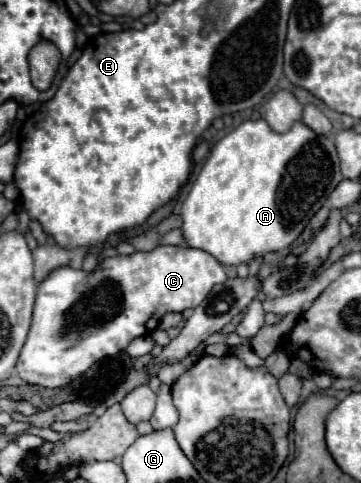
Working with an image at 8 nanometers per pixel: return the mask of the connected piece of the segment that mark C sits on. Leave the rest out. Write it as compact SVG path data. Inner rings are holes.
M160 245L148 253L132 253L132 255L116 255L106 257L94 271L82 271L74 267L56 267L50 271L42 283L38 283L38 295L32 313L32 325L28 339L22 347L22 353L16 363L18 375L30 383L40 387L64 387L76 375L82 375L104 357L114 357L116 353L124 351L126 345L136 339L152 333L160 317L170 311L182 313L184 309L198 307L206 295L212 291L214 285L224 283L226 271L220 261L216 261L210 253L192 249L192 247L174 247L174 245Z

